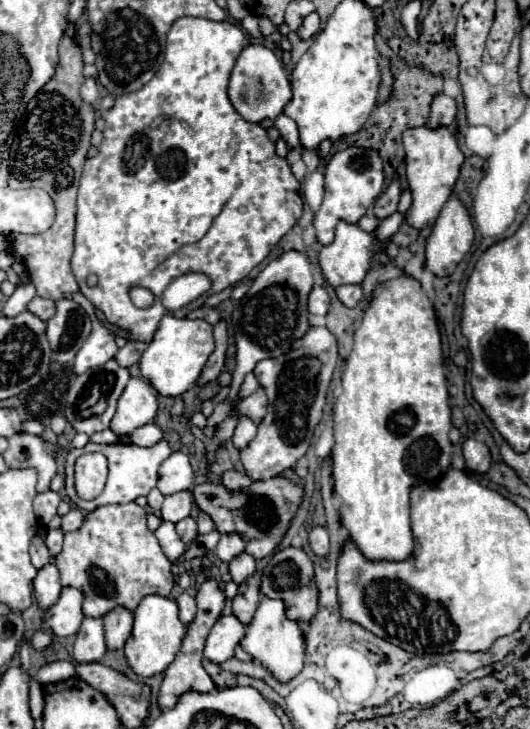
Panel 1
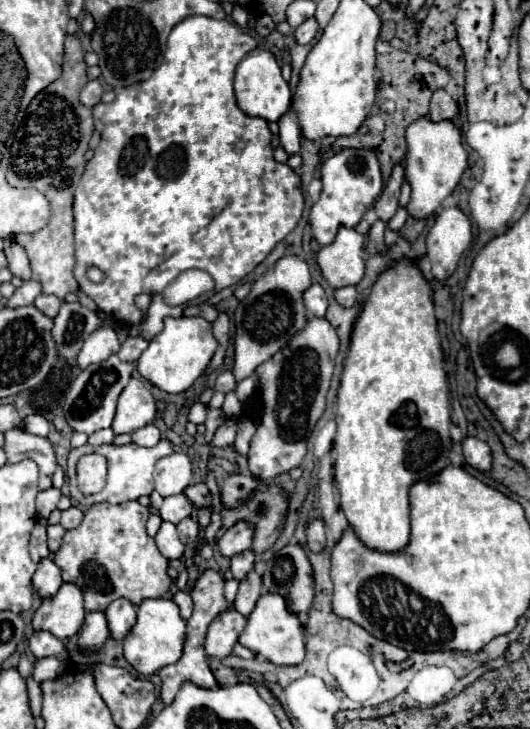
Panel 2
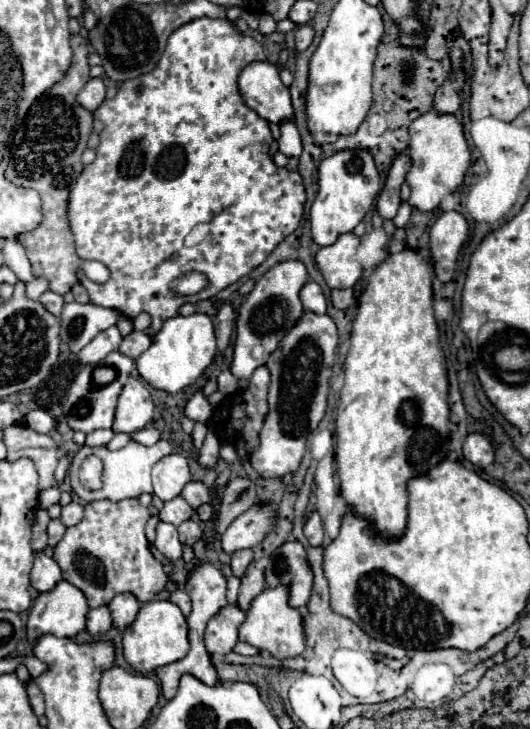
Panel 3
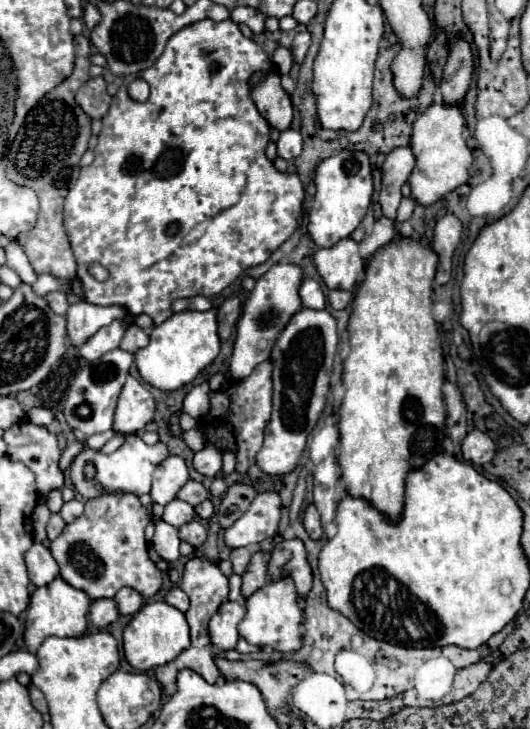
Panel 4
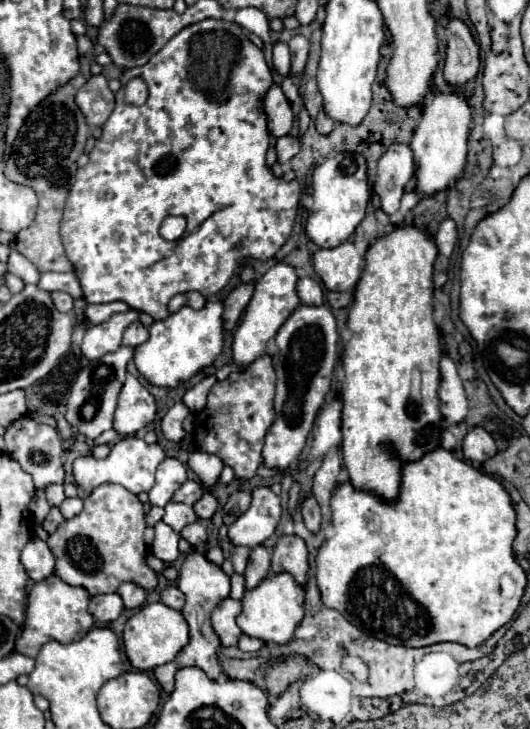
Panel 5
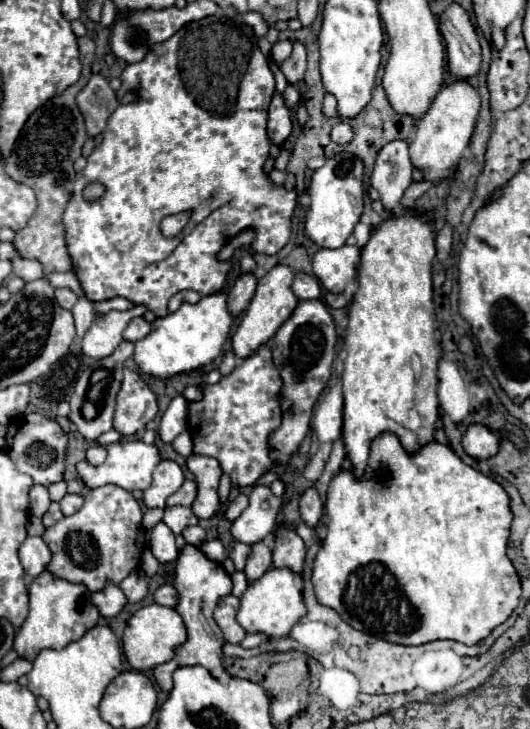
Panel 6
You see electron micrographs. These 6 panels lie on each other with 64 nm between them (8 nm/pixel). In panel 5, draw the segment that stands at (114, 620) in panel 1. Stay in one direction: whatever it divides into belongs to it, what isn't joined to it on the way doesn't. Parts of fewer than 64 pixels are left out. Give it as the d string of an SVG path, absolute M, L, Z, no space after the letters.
M124 582L124 584L120 584L118 594L122 596L126 608L138 608L146 600L148 592L142 586L136 586L134 582Z

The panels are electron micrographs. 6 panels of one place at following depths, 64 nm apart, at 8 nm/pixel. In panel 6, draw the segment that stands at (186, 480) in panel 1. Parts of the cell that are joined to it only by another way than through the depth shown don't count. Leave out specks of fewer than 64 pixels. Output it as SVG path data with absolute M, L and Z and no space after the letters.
M162 460L154 474L152 474L152 486L144 490L144 506L146 508L164 508L164 502L168 496L172 496L184 482L184 474L180 466L174 460Z

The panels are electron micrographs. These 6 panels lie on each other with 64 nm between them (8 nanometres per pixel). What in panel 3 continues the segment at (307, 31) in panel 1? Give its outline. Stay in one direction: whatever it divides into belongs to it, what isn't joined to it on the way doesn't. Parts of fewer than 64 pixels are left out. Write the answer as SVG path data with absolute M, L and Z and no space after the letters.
M306 24L306 26L300 26L296 30L296 52L304 52L310 44L312 44L312 38L314 38L314 30Z

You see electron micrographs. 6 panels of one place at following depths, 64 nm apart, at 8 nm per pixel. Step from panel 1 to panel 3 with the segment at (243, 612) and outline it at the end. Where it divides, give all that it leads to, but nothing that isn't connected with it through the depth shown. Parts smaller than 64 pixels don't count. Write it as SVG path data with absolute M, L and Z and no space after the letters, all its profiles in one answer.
M252 562L242 578L242 586L240 586L240 594L238 594L238 606L242 610L248 610L250 602L254 596L258 596L262 590L266 588L266 578L264 572L260 568L256 568L256 562Z

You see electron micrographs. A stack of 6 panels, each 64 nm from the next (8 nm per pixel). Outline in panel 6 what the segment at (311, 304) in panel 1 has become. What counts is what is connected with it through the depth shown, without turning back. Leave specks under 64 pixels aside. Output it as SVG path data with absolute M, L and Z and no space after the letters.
M298 272L294 282L292 282L292 290L294 294L298 296L298 300L314 300L314 298L320 298L320 284L318 280Z

